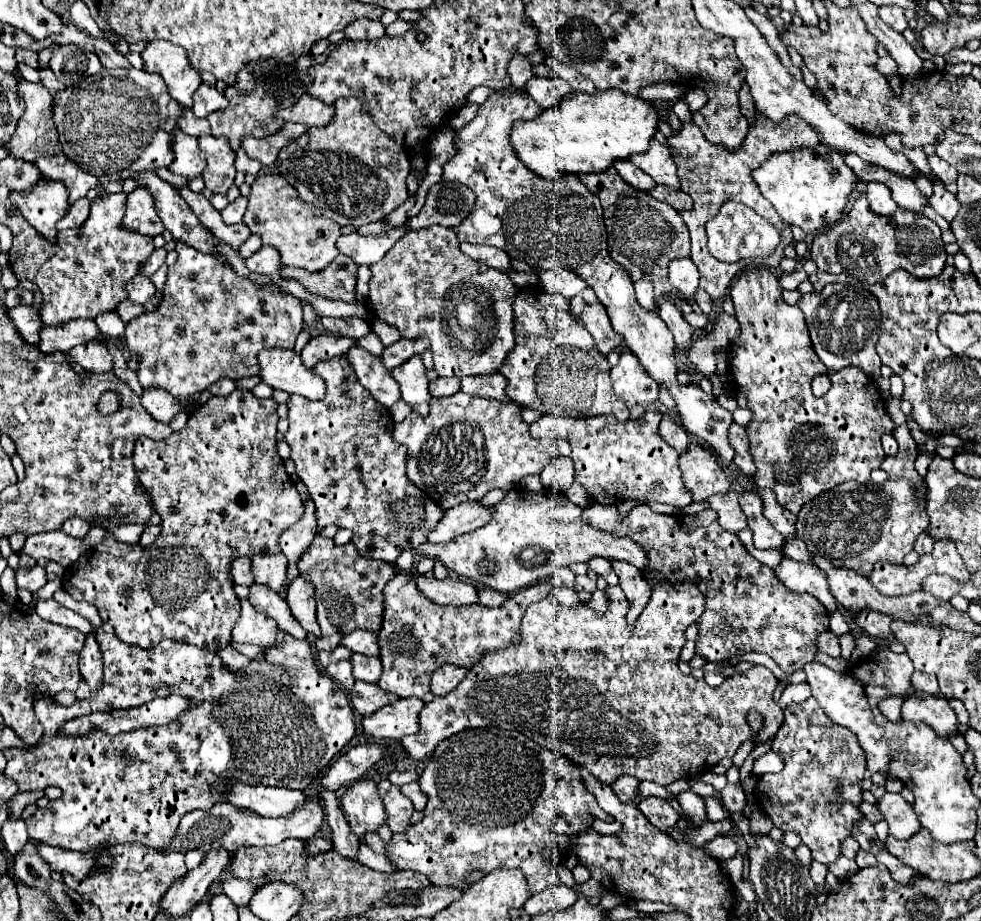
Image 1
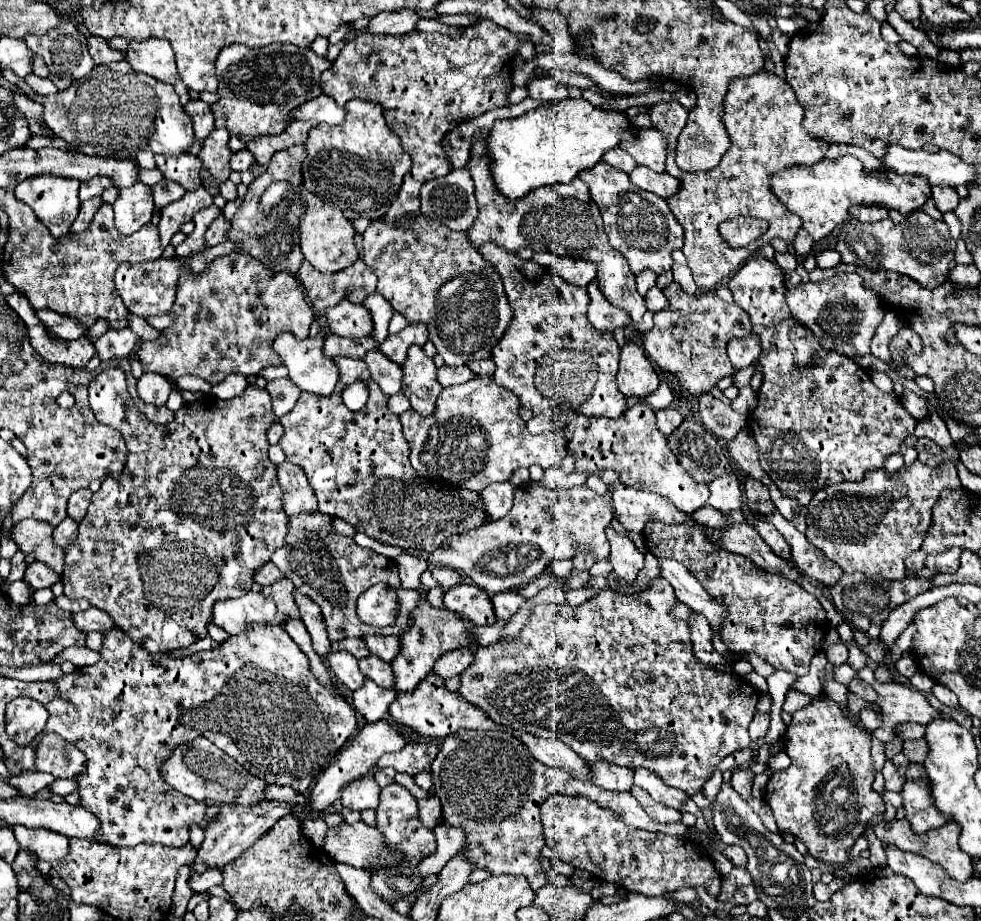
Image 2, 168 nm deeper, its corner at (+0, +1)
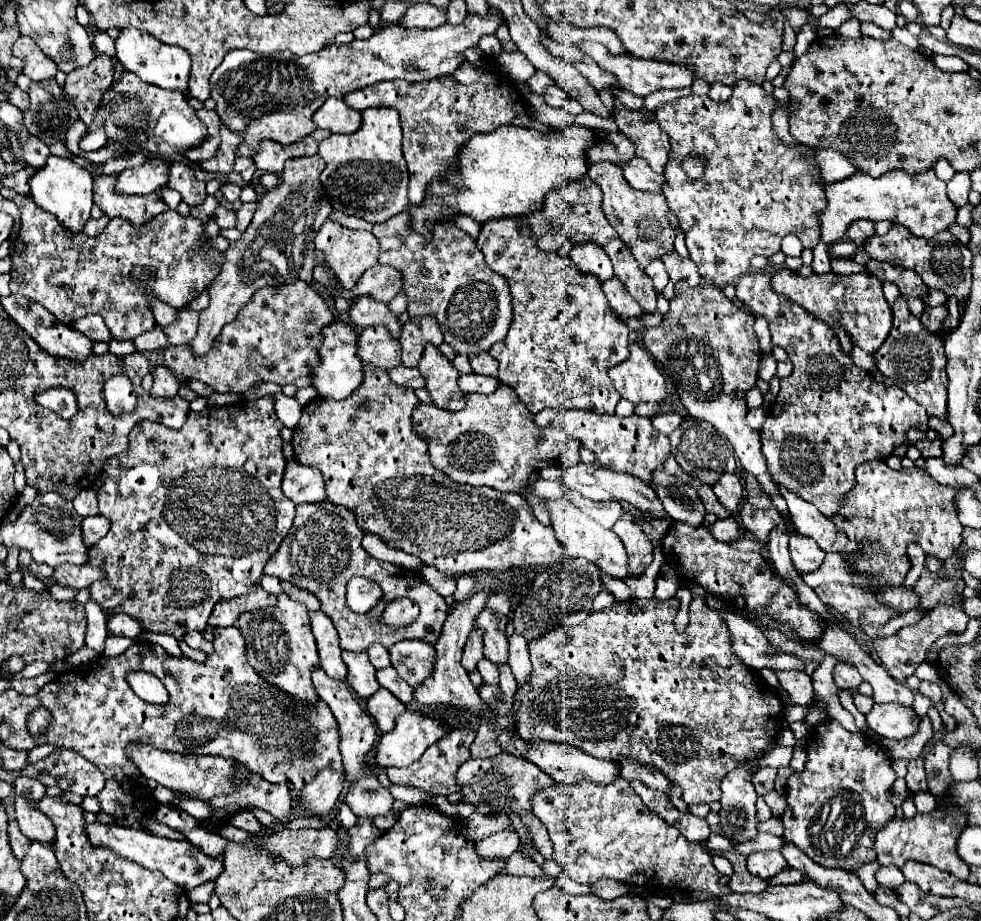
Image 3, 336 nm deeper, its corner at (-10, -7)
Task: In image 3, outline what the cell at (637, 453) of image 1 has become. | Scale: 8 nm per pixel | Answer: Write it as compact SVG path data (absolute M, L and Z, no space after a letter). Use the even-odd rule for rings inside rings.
M580 408L564 410L564 412L560 414L560 420L556 420L554 424L558 426L558 422L562 422L562 428L568 430L568 434L574 434L574 430L578 430L580 442L582 442L586 448L590 448L590 450L594 452L596 460L598 460L600 464L604 464L606 468L612 468L612 470L616 470L616 472L628 472L628 474L632 474L632 476L638 476L638 478L644 480L644 482L648 482L648 480L652 478L652 470L656 470L656 468L658 468L658 470L664 470L664 472L668 472L668 474L672 474L672 476L682 478L684 482L690 482L690 484L698 490L698 496L700 496L700 500L702 500L702 504L706 506L708 512L718 514L718 518L728 518L728 516L732 516L732 512L728 512L728 510L716 500L716 496L714 496L712 490L710 490L710 494L706 494L702 482L698 482L698 480L694 480L692 476L688 476L686 472L682 472L682 468L678 466L678 462L674 460L674 456L672 456L672 452L670 452L670 440L668 440L668 436L656 432L654 426L652 426L652 422L650 422L650 418L642 418L642 416L622 418L622 416L616 416L616 414L612 414L612 416L606 416L606 414L600 416L600 414L598 414L598 416L582 418L582 420L580 420L582 424L574 424L576 420L574 420L572 414L594 414L594 412L590 412L590 410L580 410Z

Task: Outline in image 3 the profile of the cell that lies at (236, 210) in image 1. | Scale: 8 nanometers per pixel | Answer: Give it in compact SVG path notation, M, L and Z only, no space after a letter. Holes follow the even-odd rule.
M248 202L248 204L242 204L240 210L236 212L236 216L238 216L236 228L238 228L240 232L244 232L244 230L248 228L248 224L250 224L250 220L252 220L252 214L254 214L256 206L258 206L258 202Z

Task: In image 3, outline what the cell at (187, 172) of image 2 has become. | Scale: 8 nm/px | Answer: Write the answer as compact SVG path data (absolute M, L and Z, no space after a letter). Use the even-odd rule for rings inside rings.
M184 162L170 164L168 188L180 192L182 202L186 202L188 206L198 206L206 200L206 182L198 180L194 176L194 170Z

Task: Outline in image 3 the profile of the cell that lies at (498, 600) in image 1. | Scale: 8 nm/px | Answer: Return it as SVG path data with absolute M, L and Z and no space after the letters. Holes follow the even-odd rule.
M512 634L508 638L508 646L510 646L510 658L508 664L512 668L512 674L516 678L518 688L522 688L528 682L528 676L532 672L532 662L528 656L528 648L526 648L526 640L520 634Z

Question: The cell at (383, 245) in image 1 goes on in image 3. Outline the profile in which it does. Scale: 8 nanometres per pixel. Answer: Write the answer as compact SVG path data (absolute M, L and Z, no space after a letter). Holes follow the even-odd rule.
M464 62L454 76L446 76L440 80L430 82L406 82L406 80L392 80L380 82L372 88L356 90L344 96L344 102L354 110L364 110L372 106L390 106L400 112L402 118L402 132L404 132L404 158L408 162L410 172L410 204L422 204L426 198L426 188L432 180L438 180L448 172L450 162L454 160L456 152L474 132L492 132L498 126L522 126L522 128L536 128L540 132L552 132L550 126L540 124L530 118L524 108L524 98L518 90L512 90L512 84L504 88L498 82L498 72L480 72L472 64Z

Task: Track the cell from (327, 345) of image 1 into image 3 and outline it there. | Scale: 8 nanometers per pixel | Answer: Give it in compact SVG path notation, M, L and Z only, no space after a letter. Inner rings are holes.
M364 328L360 332L358 354L366 364L380 366L384 370L400 366L400 342L388 332L388 328Z

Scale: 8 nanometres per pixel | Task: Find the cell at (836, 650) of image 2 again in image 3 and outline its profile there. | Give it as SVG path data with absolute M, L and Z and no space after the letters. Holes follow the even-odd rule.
M838 662L836 664L832 676L834 676L834 682L836 682L838 688L856 688L856 686L862 684L860 672L856 672L854 666L844 664L844 662Z

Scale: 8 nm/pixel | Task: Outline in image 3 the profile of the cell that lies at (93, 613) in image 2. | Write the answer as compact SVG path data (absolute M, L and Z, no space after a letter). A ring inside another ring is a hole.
M114 614L108 620L108 632L114 636L126 636L126 638L136 638L140 632L144 630L144 626L126 614Z

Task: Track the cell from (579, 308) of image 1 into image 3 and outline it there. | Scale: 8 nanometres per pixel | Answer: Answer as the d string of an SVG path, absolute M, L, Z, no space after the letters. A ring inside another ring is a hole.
M616 276L606 280L606 282L602 282L602 290L604 290L610 306L618 312L618 316L622 320L626 320L630 316L642 316L644 314L640 304L624 290L624 286L620 284L620 280Z

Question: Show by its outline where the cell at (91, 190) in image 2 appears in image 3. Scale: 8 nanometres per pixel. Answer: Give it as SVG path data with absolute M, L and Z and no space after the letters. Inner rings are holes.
M148 158L138 168L128 168L118 174L116 188L126 194L150 194L164 188L168 182L168 160Z

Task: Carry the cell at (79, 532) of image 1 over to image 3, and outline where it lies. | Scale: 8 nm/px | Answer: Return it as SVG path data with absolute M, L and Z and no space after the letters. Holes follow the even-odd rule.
M84 488L80 496L74 500L74 508L80 516L96 516L98 514L98 500L96 500L96 490L94 488Z

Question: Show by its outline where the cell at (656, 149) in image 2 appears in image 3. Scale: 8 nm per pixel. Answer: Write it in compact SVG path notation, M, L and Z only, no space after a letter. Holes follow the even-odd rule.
M614 102L614 120L618 130L636 146L636 156L644 158L654 172L662 174L664 164L668 162L670 140L668 134L658 126L654 112L648 108L628 110L624 104Z

